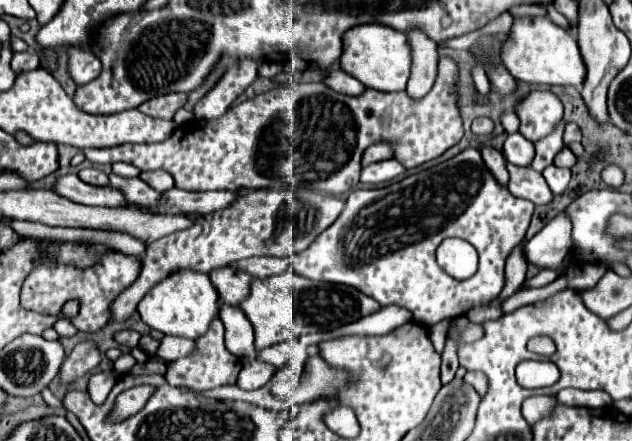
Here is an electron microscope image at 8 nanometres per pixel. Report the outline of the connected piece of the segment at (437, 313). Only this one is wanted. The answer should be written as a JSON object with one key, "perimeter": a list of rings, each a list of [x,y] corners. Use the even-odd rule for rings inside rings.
{"perimeter":[[[469,148],[447,162],[407,176],[387,188],[353,190],[347,198],[345,210],[339,214],[339,220],[319,234],[307,250],[297,254],[295,272],[311,280],[355,286],[381,306],[395,304],[407,308],[417,322],[431,328],[445,318],[465,316],[477,304],[489,304],[489,300],[499,296],[505,284],[505,260],[511,250],[523,242],[531,214],[533,204],[515,198],[507,188],[499,186],[483,164],[479,150]],[[445,238],[463,238],[479,252],[479,270],[471,278],[455,280],[439,268],[435,250]]]}

